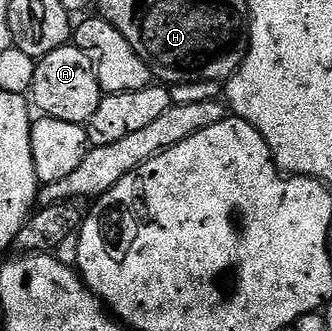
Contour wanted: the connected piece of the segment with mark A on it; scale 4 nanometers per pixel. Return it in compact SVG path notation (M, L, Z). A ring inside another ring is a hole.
M69 42L63 48L50 50L50 54L39 57L35 61L33 84L30 91L30 100L37 113L58 118L58 122L74 122L75 124L87 125L90 118L94 118L94 113L98 110L98 102L106 95L100 89L98 74L94 74L94 66L82 50L78 50L75 43Z

